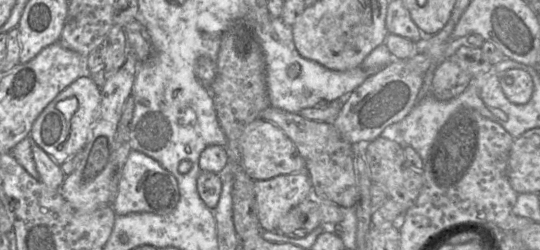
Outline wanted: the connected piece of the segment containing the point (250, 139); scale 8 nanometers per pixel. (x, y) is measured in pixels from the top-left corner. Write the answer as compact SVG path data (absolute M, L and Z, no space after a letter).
M258 118L248 124L240 137L241 166L254 181L305 172L306 164L294 143L275 124Z

